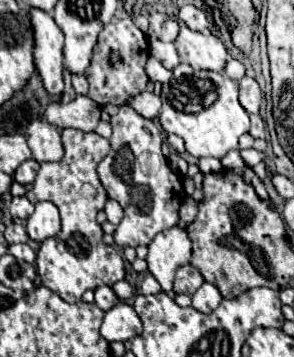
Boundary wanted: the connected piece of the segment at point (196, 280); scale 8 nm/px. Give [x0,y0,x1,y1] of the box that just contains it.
[173,265,203,295]

